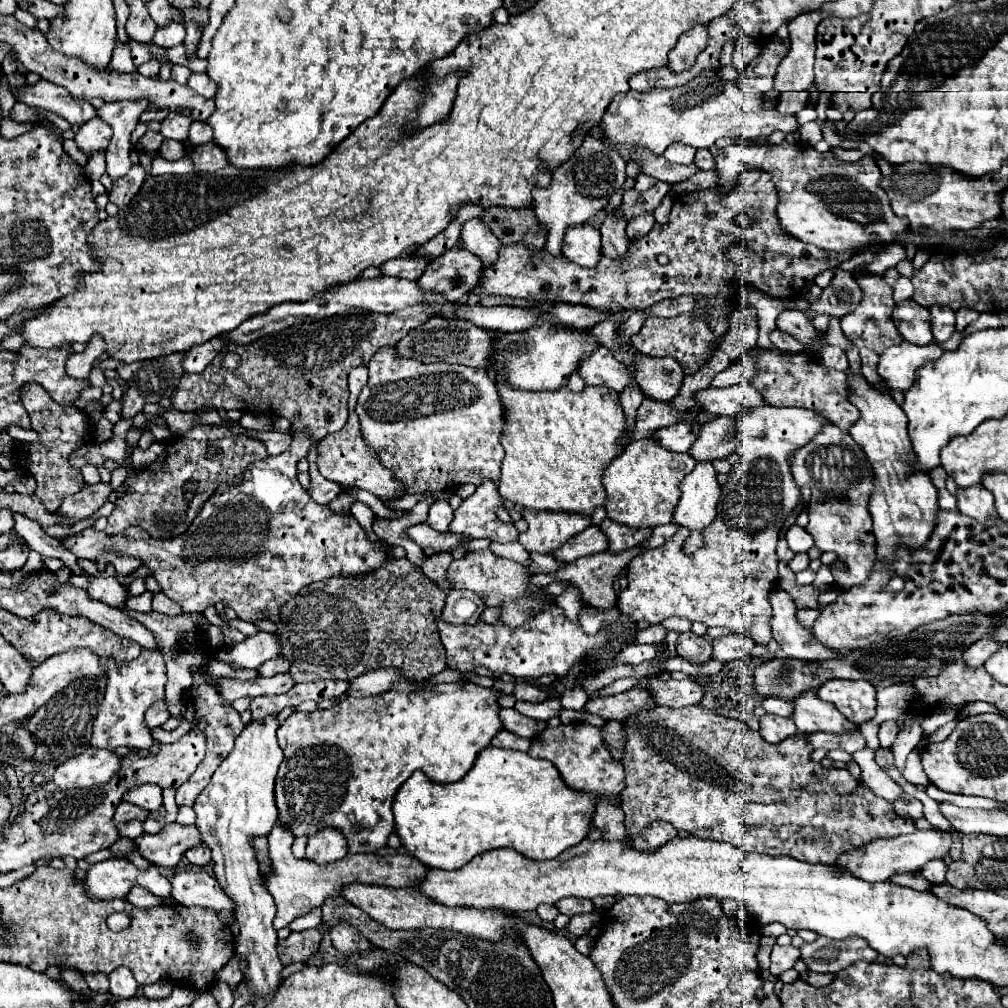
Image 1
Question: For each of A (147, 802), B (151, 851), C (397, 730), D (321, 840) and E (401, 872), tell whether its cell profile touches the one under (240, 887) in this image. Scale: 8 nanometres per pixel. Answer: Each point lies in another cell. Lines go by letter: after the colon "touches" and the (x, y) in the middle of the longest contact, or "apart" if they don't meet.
A: apart
B: touches (199, 832)
C: touches (277, 772)
D: apart
E: touches (273, 900)

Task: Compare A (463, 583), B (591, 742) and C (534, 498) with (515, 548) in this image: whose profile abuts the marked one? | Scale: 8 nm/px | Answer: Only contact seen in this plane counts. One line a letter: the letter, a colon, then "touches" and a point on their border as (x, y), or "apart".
A: touches (506, 558)
B: apart
C: apart

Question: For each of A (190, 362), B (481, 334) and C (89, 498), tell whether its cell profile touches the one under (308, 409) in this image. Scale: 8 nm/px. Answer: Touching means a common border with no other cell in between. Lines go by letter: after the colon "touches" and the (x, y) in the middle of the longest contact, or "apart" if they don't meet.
A: touches (209, 363)
B: touches (410, 330)
C: apart

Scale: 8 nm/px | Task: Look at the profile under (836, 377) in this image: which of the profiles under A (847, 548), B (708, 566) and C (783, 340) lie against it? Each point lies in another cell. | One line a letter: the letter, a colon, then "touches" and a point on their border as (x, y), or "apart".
A: touches (839, 427)
B: touches (802, 407)
C: touches (793, 352)

